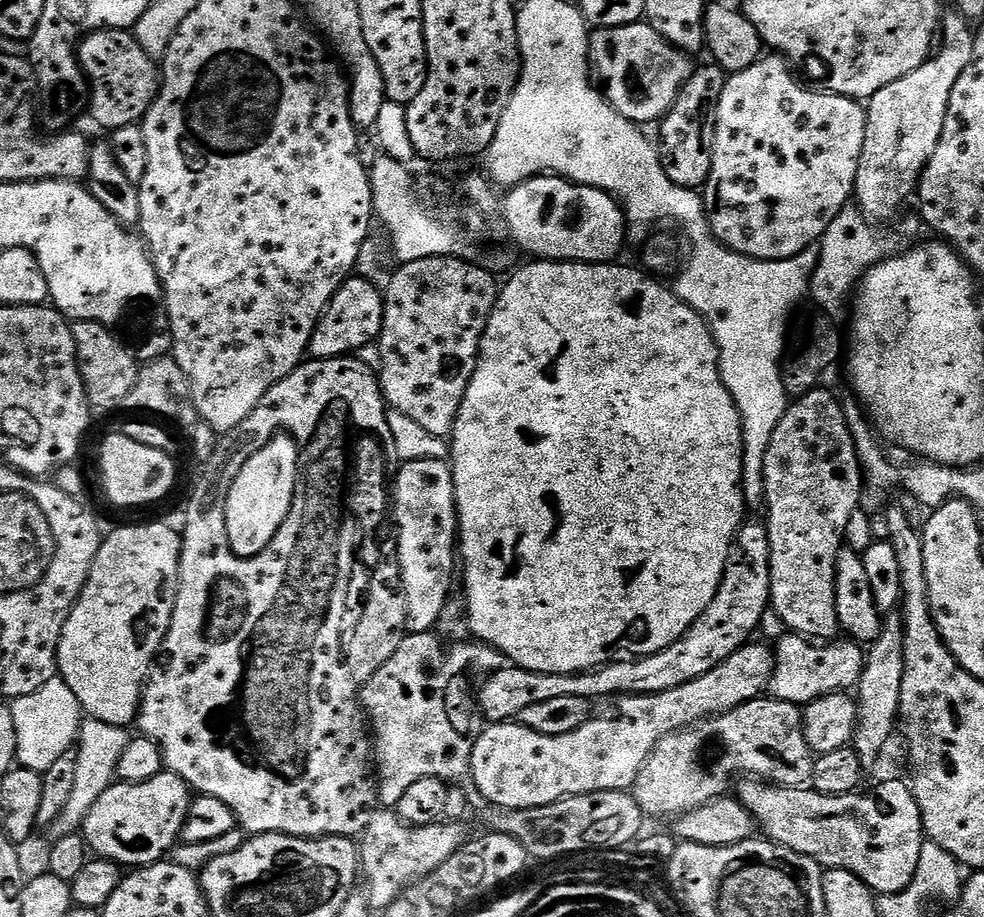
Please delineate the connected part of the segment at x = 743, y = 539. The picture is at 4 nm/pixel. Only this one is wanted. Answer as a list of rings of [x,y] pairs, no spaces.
[[[749,519],[741,524],[736,534],[736,541],[730,546],[730,554],[726,558],[726,570],[722,574],[722,582],[718,586],[718,594],[714,594],[714,602],[706,606],[706,610],[666,650],[658,650],[658,654],[638,656],[635,658],[621,658],[610,664],[603,664],[600,668],[591,668],[589,672],[575,672],[574,674],[542,674],[541,672],[527,672],[525,668],[505,666],[491,673],[478,688],[478,708],[483,719],[488,722],[512,722],[534,702],[547,702],[553,698],[586,698],[593,702],[599,701],[599,696],[649,696],[662,694],[666,690],[674,690],[678,686],[686,686],[686,682],[694,682],[694,678],[702,678],[714,670],[726,658],[730,658],[739,648],[753,639],[752,636],[764,623],[764,615],[770,611],[770,544],[768,542],[768,525]]]

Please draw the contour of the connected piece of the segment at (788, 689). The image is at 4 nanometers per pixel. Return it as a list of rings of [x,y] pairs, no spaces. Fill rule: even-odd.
[[[785,634],[774,644],[771,699],[807,706],[823,696],[832,696],[836,692],[847,693],[859,685],[865,655],[861,645],[844,638],[835,642],[817,642],[807,636]]]

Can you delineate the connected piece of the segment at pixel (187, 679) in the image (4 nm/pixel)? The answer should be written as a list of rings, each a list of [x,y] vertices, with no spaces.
[[[355,355],[339,356],[333,360],[314,360],[309,359],[307,362],[302,362],[298,367],[291,372],[286,378],[282,378],[282,382],[278,382],[274,386],[270,386],[270,390],[266,390],[266,394],[262,398],[262,402],[258,402],[260,407],[260,416],[256,416],[256,449],[262,450],[271,439],[280,433],[289,433],[297,446],[297,480],[294,486],[293,502],[290,506],[289,513],[286,514],[285,520],[281,524],[281,528],[274,534],[274,538],[270,541],[261,553],[254,557],[238,557],[231,552],[230,542],[227,540],[226,526],[224,525],[224,488],[220,488],[220,476],[232,476],[232,452],[224,452],[225,448],[220,448],[220,452],[214,450],[214,454],[203,465],[204,473],[196,480],[196,489],[192,492],[192,497],[188,500],[188,509],[184,512],[184,528],[182,527],[182,539],[180,542],[180,577],[178,578],[178,590],[176,591],[176,601],[174,602],[174,618],[170,622],[170,630],[164,639],[164,646],[159,656],[156,657],[156,662],[152,669],[148,672],[148,681],[144,684],[144,697],[140,699],[140,715],[137,716],[135,727],[138,729],[139,735],[148,736],[158,745],[160,753],[164,756],[164,766],[167,771],[178,774],[178,778],[186,781],[193,793],[209,796],[210,798],[218,798],[222,802],[226,802],[226,806],[230,806],[230,810],[236,816],[236,823],[241,829],[245,828],[248,834],[261,836],[262,834],[270,834],[277,832],[278,834],[286,834],[287,836],[307,836],[315,838],[318,836],[347,836],[349,838],[359,837],[361,832],[366,830],[366,826],[370,822],[370,818],[378,810],[378,777],[374,771],[374,744],[370,739],[370,724],[366,719],[365,713],[362,711],[361,693],[364,691],[364,686],[358,686],[355,689],[355,684],[352,682],[354,678],[350,678],[348,668],[340,668],[338,662],[338,648],[340,648],[340,632],[338,631],[342,618],[344,616],[354,616],[352,608],[345,608],[345,591],[350,575],[351,552],[356,540],[356,523],[353,516],[348,510],[346,503],[346,493],[348,491],[348,478],[350,469],[348,469],[348,455],[351,454],[352,448],[362,448],[366,444],[374,448],[384,448],[384,452],[389,458],[395,457],[394,450],[394,434],[390,434],[390,426],[388,425],[389,409],[384,402],[384,395],[380,393],[380,381],[377,373],[374,371],[373,365],[364,363],[363,360]]]

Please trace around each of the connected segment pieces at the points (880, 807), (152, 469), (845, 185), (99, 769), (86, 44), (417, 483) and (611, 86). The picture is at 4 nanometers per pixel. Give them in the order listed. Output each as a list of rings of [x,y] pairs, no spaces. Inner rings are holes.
[[[755,778],[741,779],[739,784],[740,804],[756,817],[767,839],[814,858],[821,869],[850,870],[880,896],[893,896],[910,886],[918,870],[926,833],[916,795],[905,781],[886,781],[877,790],[876,800],[861,794],[827,796],[808,786],[782,788]]]
[[[116,430],[100,444],[100,476],[104,479],[104,492],[109,502],[120,508],[158,503],[176,484],[176,464],[172,458],[169,453],[126,438],[123,431]]]
[[[764,54],[759,60],[741,72],[731,73],[722,90],[722,98],[716,107],[716,134],[712,138],[712,165],[710,178],[702,189],[704,210],[708,217],[708,225],[712,228],[712,235],[732,252],[749,256],[755,260],[788,260],[798,255],[802,250],[813,247],[824,232],[834,222],[834,218],[841,210],[849,207],[854,196],[856,175],[860,165],[862,146],[866,138],[866,118],[868,117],[865,105],[859,100],[851,100],[848,96],[835,96],[833,92],[811,90],[807,92],[798,81],[792,77],[793,69],[789,61],[779,54]]]
[[[91,718],[80,721],[80,734],[78,747],[75,749],[77,758],[77,772],[74,774],[74,790],[70,793],[70,800],[62,810],[61,816],[51,825],[50,832],[53,837],[61,837],[75,833],[90,814],[90,806],[106,794],[111,784],[117,783],[116,771],[122,754],[126,751],[130,739],[128,728],[110,726],[110,722],[98,722]]]
[[[128,30],[90,32],[78,45],[80,67],[88,78],[90,116],[105,130],[140,124],[156,100],[158,64],[142,50],[135,35]]]
[[[409,460],[399,465],[394,488],[394,523],[398,542],[400,581],[406,598],[406,629],[409,633],[430,632],[437,626],[448,595],[452,592],[452,571],[458,568],[458,525],[452,469],[444,460]]]
[[[647,22],[598,28],[588,37],[588,62],[602,85],[604,97],[618,114],[641,126],[655,125],[671,110],[682,86],[693,74],[692,60],[689,53],[666,42]]]

